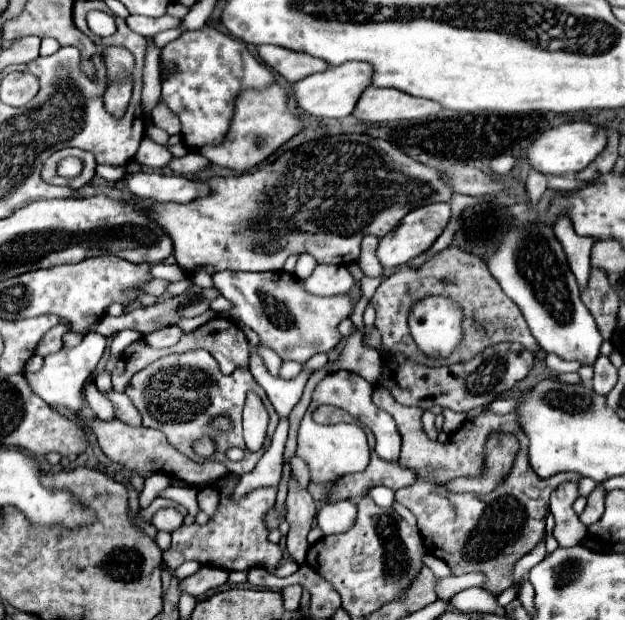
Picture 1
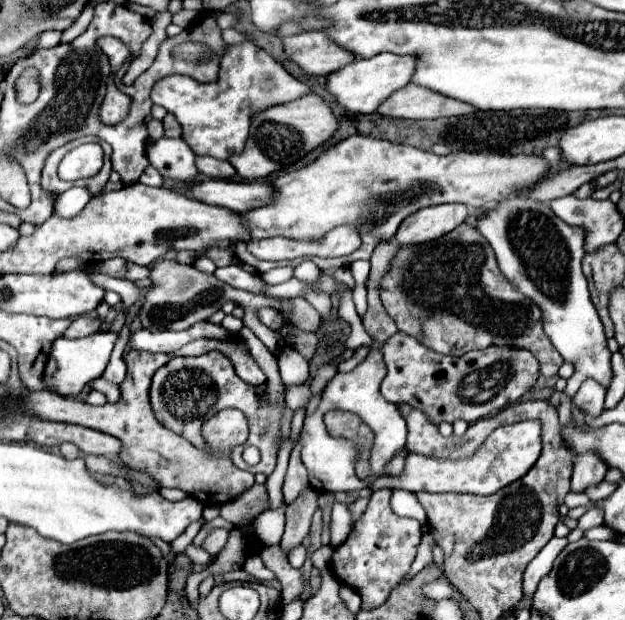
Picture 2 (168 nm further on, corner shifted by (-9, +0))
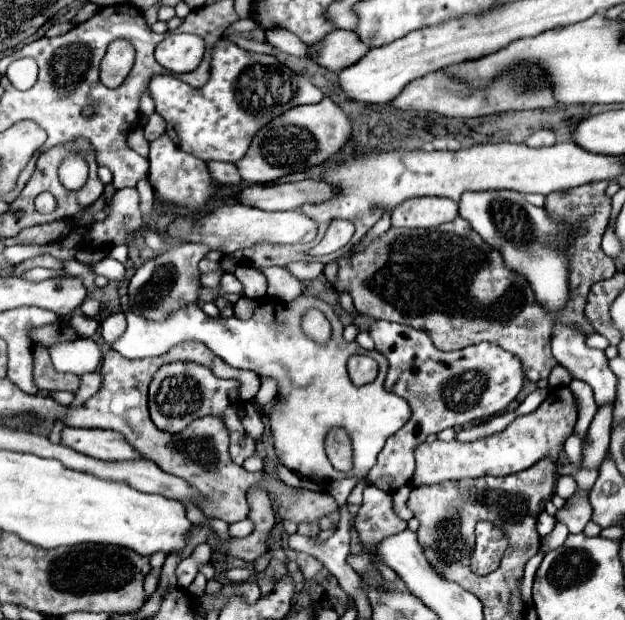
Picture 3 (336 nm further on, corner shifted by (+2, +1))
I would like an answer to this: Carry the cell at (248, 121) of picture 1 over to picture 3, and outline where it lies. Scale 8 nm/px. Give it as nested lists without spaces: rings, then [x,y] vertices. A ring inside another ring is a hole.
[[[324,96],[318,104],[296,106],[294,110],[280,114],[280,118],[272,118],[268,126],[262,126],[254,134],[248,154],[244,154],[244,158],[236,162],[236,168],[240,170],[244,182],[268,184],[290,172],[300,172],[310,166],[326,162],[346,144],[348,138],[350,122],[346,114],[330,98]]]

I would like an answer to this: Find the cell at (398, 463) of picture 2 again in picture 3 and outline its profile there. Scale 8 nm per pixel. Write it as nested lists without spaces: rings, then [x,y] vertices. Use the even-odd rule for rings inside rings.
[[[386,320],[372,322],[370,336],[376,344],[376,350],[382,356],[386,356],[386,360],[388,360],[388,376],[386,376],[384,388],[388,392],[404,398],[412,410],[412,418],[396,434],[392,434],[386,440],[386,446],[378,454],[376,466],[370,470],[370,474],[366,478],[372,486],[376,486],[388,494],[392,494],[400,486],[408,484],[408,480],[412,478],[412,472],[414,472],[414,448],[418,444],[422,444],[428,434],[440,432],[444,428],[462,428],[462,424],[468,424],[468,422],[484,422],[492,416],[500,414],[500,410],[504,410],[518,396],[518,392],[524,384],[524,368],[522,368],[520,358],[516,358],[514,354],[510,354],[490,342],[480,342],[480,344],[466,346],[466,348],[454,350],[454,352],[442,352],[442,350],[434,348],[432,340],[424,332],[412,330],[410,326],[404,326],[404,324],[386,322]]]

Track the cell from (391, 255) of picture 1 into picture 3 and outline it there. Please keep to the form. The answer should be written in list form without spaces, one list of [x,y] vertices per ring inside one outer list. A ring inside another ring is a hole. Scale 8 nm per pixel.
[[[412,198],[392,210],[396,228],[432,228],[452,222],[458,216],[458,204],[448,198]]]

